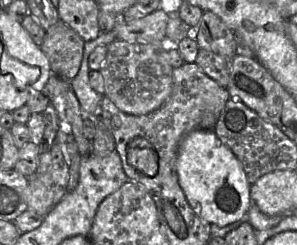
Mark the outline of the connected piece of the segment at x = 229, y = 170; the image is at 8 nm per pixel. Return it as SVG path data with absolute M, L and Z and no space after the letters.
M196 129L189 132L182 140L176 161L179 184L194 212L210 225L219 227L230 225L236 221L246 220L252 205L251 183L234 153L218 139L213 130Z

